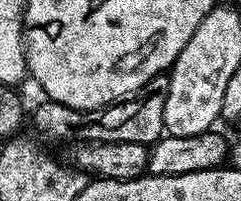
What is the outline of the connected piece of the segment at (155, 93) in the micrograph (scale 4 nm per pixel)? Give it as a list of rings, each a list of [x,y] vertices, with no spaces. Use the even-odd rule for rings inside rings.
[[[168,74],[157,75],[147,85],[137,90],[136,95],[112,103],[100,111],[76,111],[62,103],[42,102],[42,107],[33,115],[33,123],[49,139],[73,139],[87,143],[122,143],[139,141],[152,145],[165,135],[163,109],[165,94],[169,88]]]

